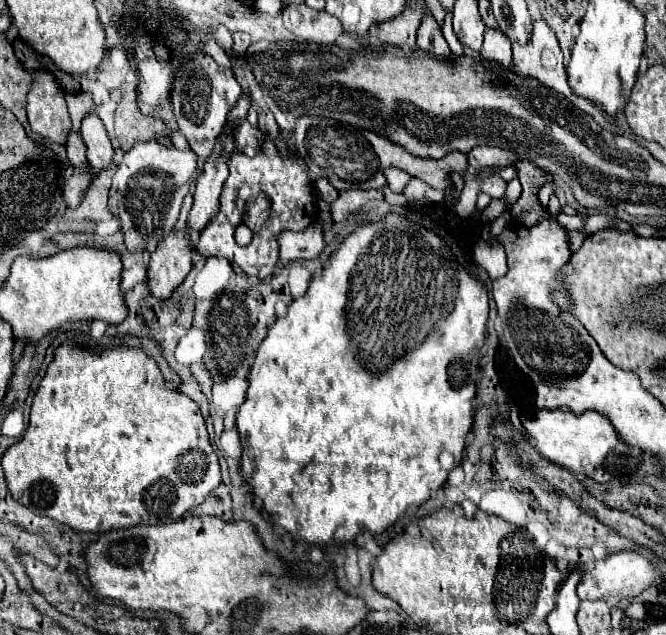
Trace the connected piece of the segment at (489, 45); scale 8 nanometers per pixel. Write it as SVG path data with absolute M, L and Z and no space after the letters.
M485 29L485 43L481 57L489 63L495 63L503 69L511 71L513 55L511 55L511 43L499 29Z

